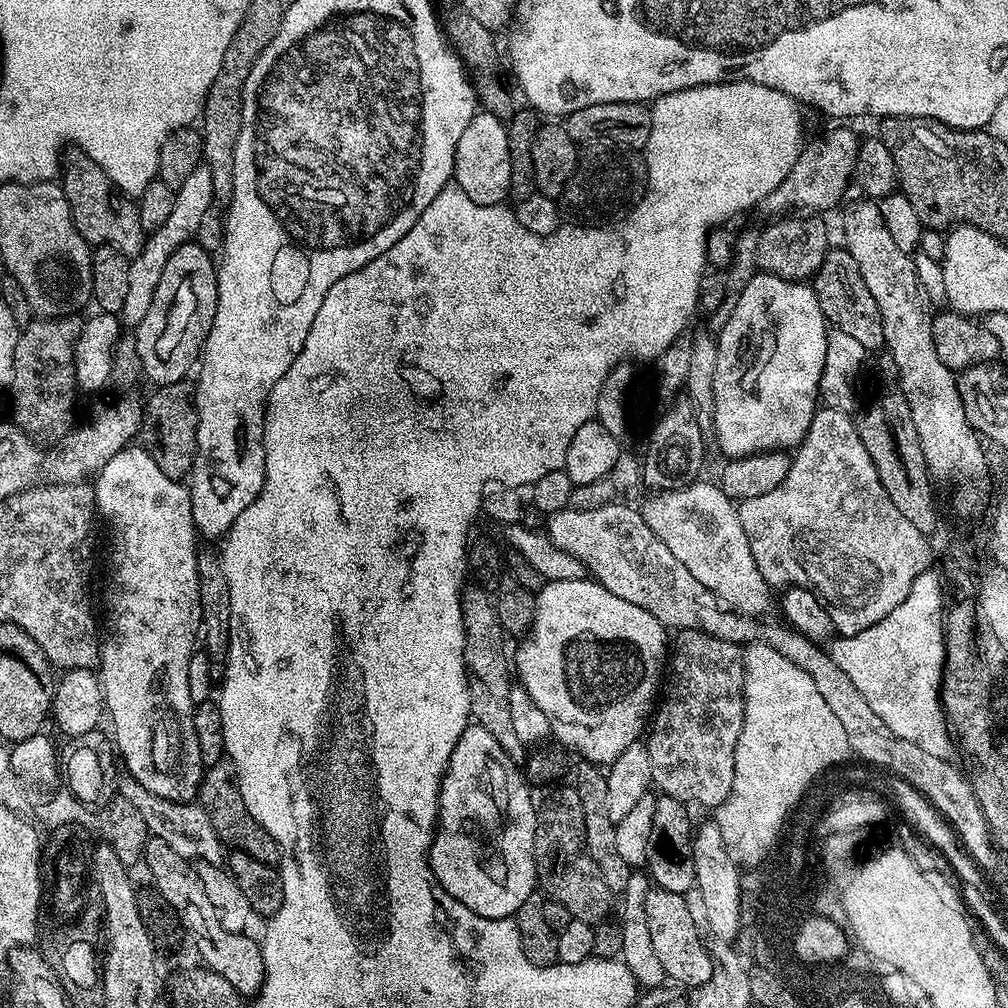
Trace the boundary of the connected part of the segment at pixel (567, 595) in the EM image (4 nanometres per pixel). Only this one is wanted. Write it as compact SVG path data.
M591 578L549 580L539 592L535 593L535 598L536 609L532 627L517 643L521 644L516 648L516 656L514 652L514 672L515 675L516 672L520 675L519 687L524 688L526 694L530 694L530 698L534 698L538 710L542 710L542 714L546 714L546 718L550 718L552 736L560 739L570 751L577 752L581 761L597 766L613 764L618 758L618 754L622 754L622 750L626 750L626 746L637 743L649 727L650 717L654 712L654 701L657 699L656 687L660 684L660 671L663 668L665 671L666 653L670 648L670 640L664 637L667 636L666 629L658 622L658 618L654 618L654 614L646 614L646 610L642 610L642 606L634 606L634 602L626 602L626 598L618 598L618 594L610 594L610 590L606 590Z

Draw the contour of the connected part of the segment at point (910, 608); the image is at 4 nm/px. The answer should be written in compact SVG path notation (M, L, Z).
M929 570L918 574L906 602L890 610L882 622L856 636L840 636L831 641L832 660L854 682L858 694L866 698L870 710L894 730L898 738L922 746L926 754L952 760L954 736L946 723L940 700L945 658L945 585L941 573Z

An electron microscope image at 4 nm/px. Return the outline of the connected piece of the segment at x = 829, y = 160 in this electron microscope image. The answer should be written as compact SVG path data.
M836 128L824 136L824 141L805 143L800 149L790 174L758 205L758 212L768 216L764 218L783 218L789 214L824 214L844 196L844 187L850 184L856 170L856 150L858 136L848 128Z

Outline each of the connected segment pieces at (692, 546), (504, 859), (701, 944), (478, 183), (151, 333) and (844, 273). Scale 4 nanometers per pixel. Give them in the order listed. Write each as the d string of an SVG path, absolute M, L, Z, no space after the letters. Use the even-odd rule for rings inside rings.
M719 483L687 484L684 488L671 488L668 492L657 491L645 502L642 515L646 526L666 542L666 547L706 590L720 599L725 608L741 612L744 616L763 617L768 607L773 607L770 585L762 578L742 530L737 505L722 494Z
M475 722L469 723L464 733L458 738L458 742L454 746L454 754L450 754L448 768L444 771L444 776L440 780L440 811L432 845L428 851L428 865L432 868L432 875L436 877L437 884L444 887L446 894L450 894L455 900L462 902L462 906L474 910L474 914L491 920L507 920L515 917L516 912L522 906L522 902L526 902L526 898L530 898L530 894L537 891L538 888L536 859L534 858L537 805L534 800L532 804L532 796L528 793L528 788L524 785L524 780L520 777L520 772L516 768L519 768L517 761L510 759L506 750L502 750L502 746L498 746L498 742L494 742L494 734L490 734L490 730L486 730L482 725Z
M649 887L646 894L646 922L650 925L650 939L658 959L662 961L662 970L669 981L688 990L701 988L712 980L712 953L705 937L694 926L690 918L690 909L686 907L684 894L674 894L674 890L662 890Z
M480 110L474 118L470 118L470 126L466 126L466 130L462 130L462 138L458 138L458 150L454 154L452 174L454 183L464 191L466 198L470 198L470 202L490 206L491 204L504 204L509 199L508 125L497 113Z
M194 242L178 246L178 250L170 254L170 262L166 262L166 270L162 270L158 290L154 290L150 311L134 329L144 376L152 379L153 385L173 384L183 380L192 367L192 371L197 367L210 334L210 326L216 317L216 270L213 253L202 250L202 246Z
M845 248L829 249L822 266L812 279L812 287L818 298L819 308L825 321L832 327L852 335L865 351L872 352L884 345L885 330L882 327L882 316L879 313L878 302L875 301L863 281L862 272L854 256Z

